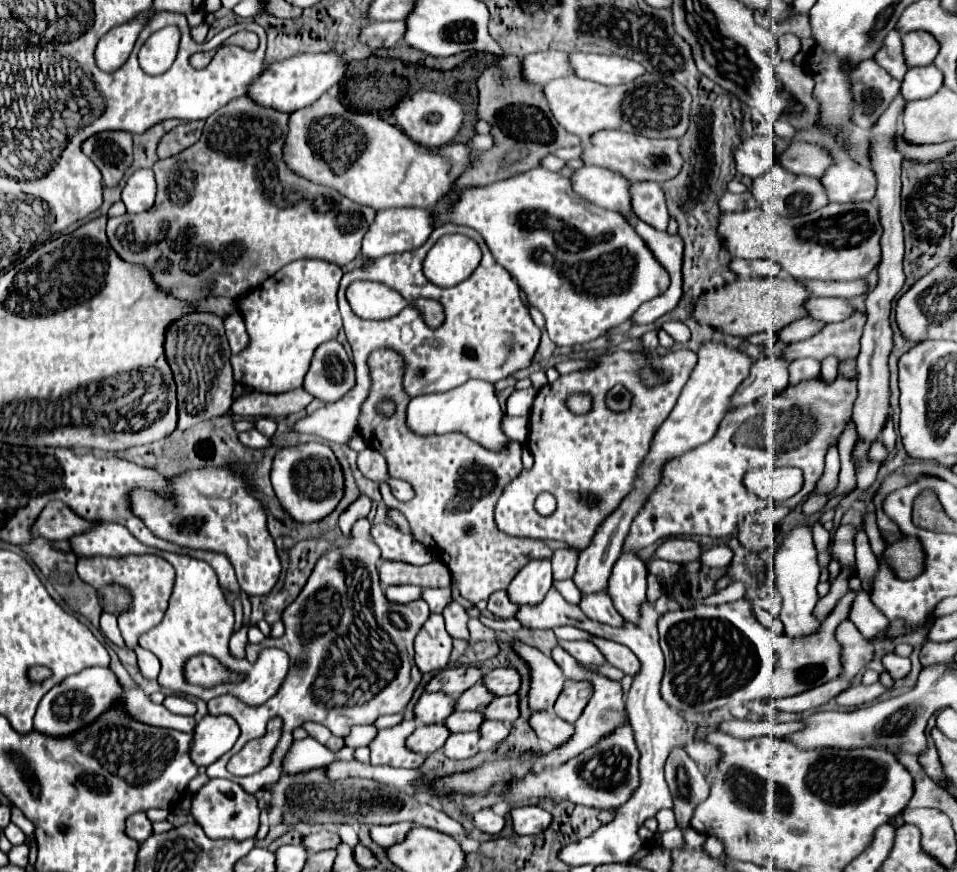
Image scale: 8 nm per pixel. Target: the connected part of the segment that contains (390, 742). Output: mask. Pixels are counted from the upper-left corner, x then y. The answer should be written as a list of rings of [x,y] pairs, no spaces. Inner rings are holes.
[[[404,720],[394,728],[380,730],[380,736],[372,740],[372,764],[386,764],[392,768],[418,768],[424,762],[424,754],[406,748],[406,738],[414,732],[414,720]]]

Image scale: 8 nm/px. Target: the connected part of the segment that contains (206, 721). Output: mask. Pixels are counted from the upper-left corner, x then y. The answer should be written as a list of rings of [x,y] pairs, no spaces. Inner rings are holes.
[[[204,716],[196,730],[190,748],[192,762],[208,768],[220,756],[224,756],[240,736],[238,724],[230,716]]]

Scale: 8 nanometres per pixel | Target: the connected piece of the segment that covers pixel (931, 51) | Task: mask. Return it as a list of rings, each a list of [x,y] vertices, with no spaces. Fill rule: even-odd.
[[[908,32],[902,36],[902,44],[904,44],[904,58],[908,68],[932,64],[940,50],[934,36],[928,32]]]

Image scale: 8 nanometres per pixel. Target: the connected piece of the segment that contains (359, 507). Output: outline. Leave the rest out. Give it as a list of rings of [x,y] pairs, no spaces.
[[[362,494],[362,496],[340,516],[338,526],[340,526],[342,534],[348,538],[348,536],[350,536],[350,530],[352,530],[352,524],[354,524],[356,520],[360,520],[360,518],[366,518],[368,512],[370,512],[370,498]]]

